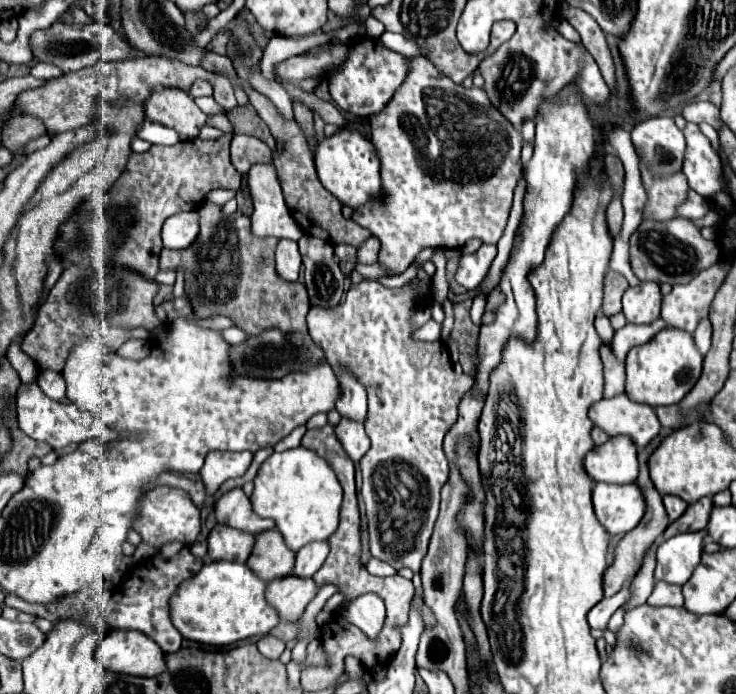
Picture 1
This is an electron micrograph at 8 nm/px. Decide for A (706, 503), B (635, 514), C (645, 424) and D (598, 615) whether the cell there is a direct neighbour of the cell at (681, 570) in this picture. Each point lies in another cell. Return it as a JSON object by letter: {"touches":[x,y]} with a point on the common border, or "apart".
{"A":{"touches":[683,532]},"B":"apart","C":"apart","D":"apart"}

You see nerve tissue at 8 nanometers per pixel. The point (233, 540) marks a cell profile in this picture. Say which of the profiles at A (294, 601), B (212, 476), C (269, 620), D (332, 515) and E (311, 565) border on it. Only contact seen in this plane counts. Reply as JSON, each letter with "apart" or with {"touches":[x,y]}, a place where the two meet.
{"A":"apart","B":"apart","C":{"touches":[227,560]},"D":"apart","E":"apart"}

